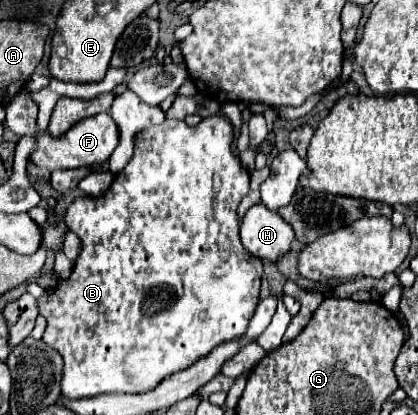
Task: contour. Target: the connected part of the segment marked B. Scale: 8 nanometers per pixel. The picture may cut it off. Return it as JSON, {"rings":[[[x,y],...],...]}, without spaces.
{"rings":[[[209,116],[203,118],[197,126],[187,126],[183,120],[171,120],[167,118],[163,124],[155,128],[145,128],[135,136],[135,152],[131,160],[127,162],[127,168],[123,172],[117,172],[111,188],[99,196],[77,196],[67,212],[65,222],[69,230],[73,230],[81,240],[81,252],[75,260],[75,268],[71,274],[71,280],[67,284],[59,284],[53,290],[45,290],[45,294],[39,298],[41,314],[47,318],[47,330],[43,334],[43,342],[61,352],[65,360],[63,380],[61,380],[61,392],[65,398],[91,398],[105,392],[123,392],[123,394],[141,394],[147,390],[153,390],[161,380],[167,376],[181,372],[183,368],[193,366],[199,358],[207,356],[213,348],[231,342],[247,332],[247,324],[259,304],[259,286],[261,286],[261,274],[263,264],[259,258],[249,254],[241,240],[239,240],[239,216],[237,206],[241,198],[247,194],[249,188],[249,174],[241,166],[239,158],[231,152],[233,142],[233,128],[223,116]]]}

